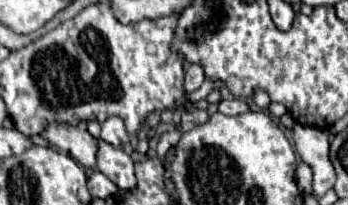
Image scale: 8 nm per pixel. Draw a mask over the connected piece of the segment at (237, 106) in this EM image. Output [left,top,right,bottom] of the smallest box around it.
[218,99,250,115]

